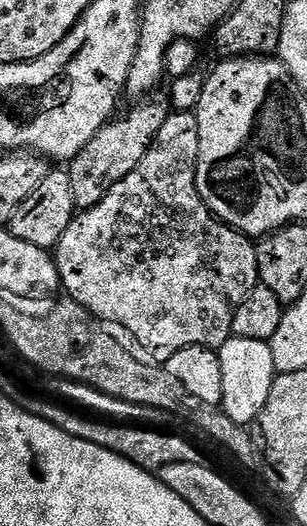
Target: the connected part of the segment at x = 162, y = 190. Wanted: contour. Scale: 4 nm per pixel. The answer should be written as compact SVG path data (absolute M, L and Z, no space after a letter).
M174 111L164 121L160 133L152 141L148 153L144 153L144 161L128 173L119 181L113 189L96 205L87 211L78 211L74 216L72 225L64 229L64 237L60 237L56 248L56 262L58 264L58 276L62 279L61 290L67 291L69 298L86 308L95 319L103 324L111 325L115 323L118 327L123 327L148 354L155 364L165 365L168 357L172 353L180 353L180 349L189 347L213 347L219 349L225 345L232 336L232 317L236 317L236 309L240 309L240 301L252 293L252 289L259 286L258 281L258 249L257 246L247 236L241 235L239 231L228 226L217 219L215 215L207 209L205 201L200 197L194 182L196 181L196 165L198 164L198 142L200 141L200 129L198 128L197 114L189 111Z

